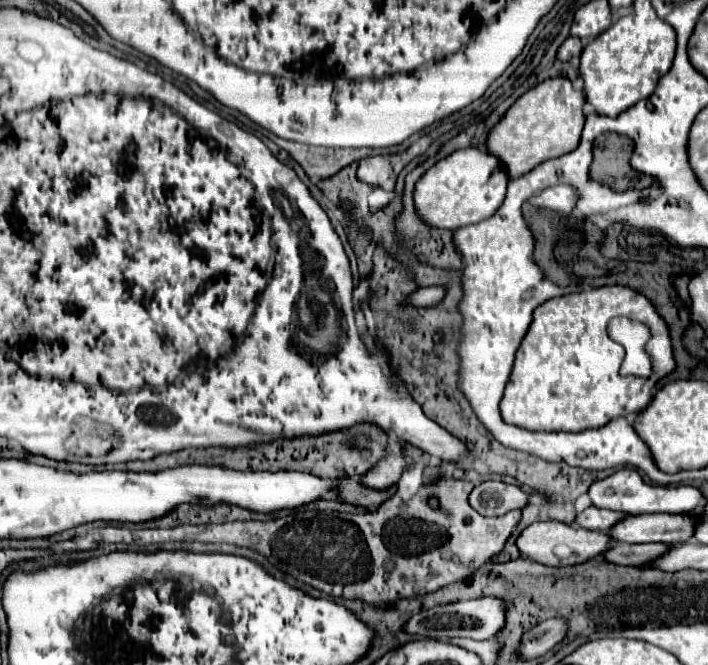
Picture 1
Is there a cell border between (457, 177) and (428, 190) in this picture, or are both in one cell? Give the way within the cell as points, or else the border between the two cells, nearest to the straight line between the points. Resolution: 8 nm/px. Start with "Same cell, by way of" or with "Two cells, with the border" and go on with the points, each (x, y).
Same cell, by way of (431, 180)

